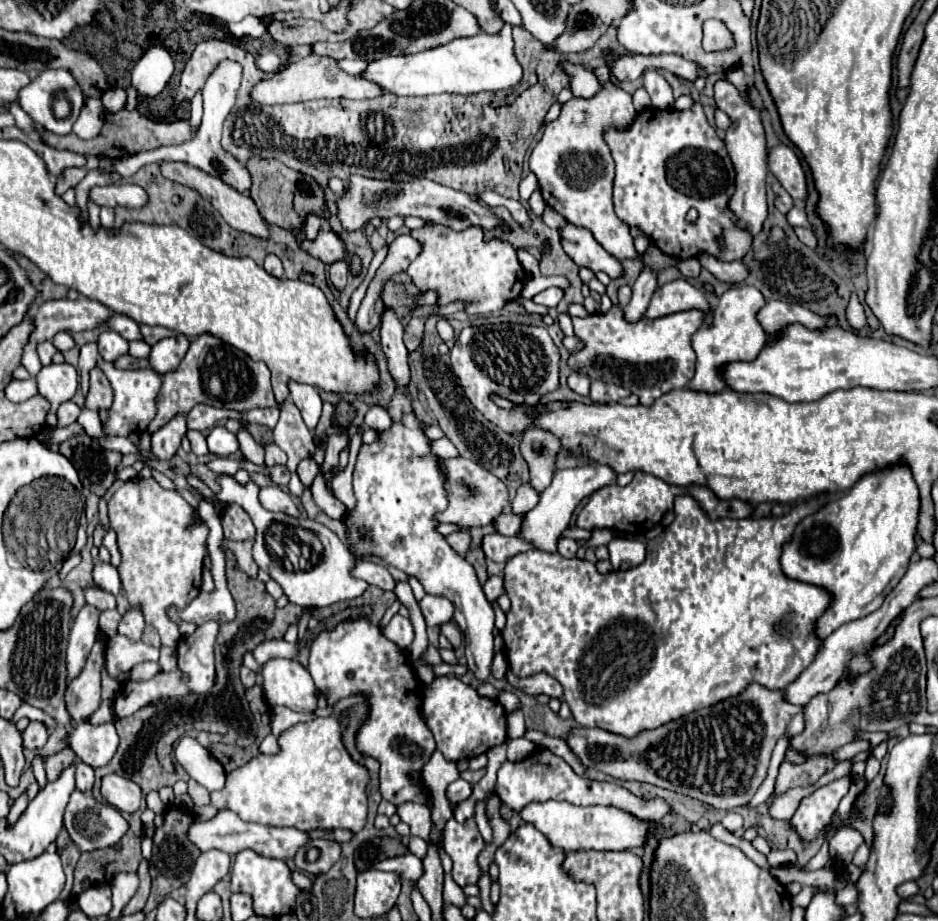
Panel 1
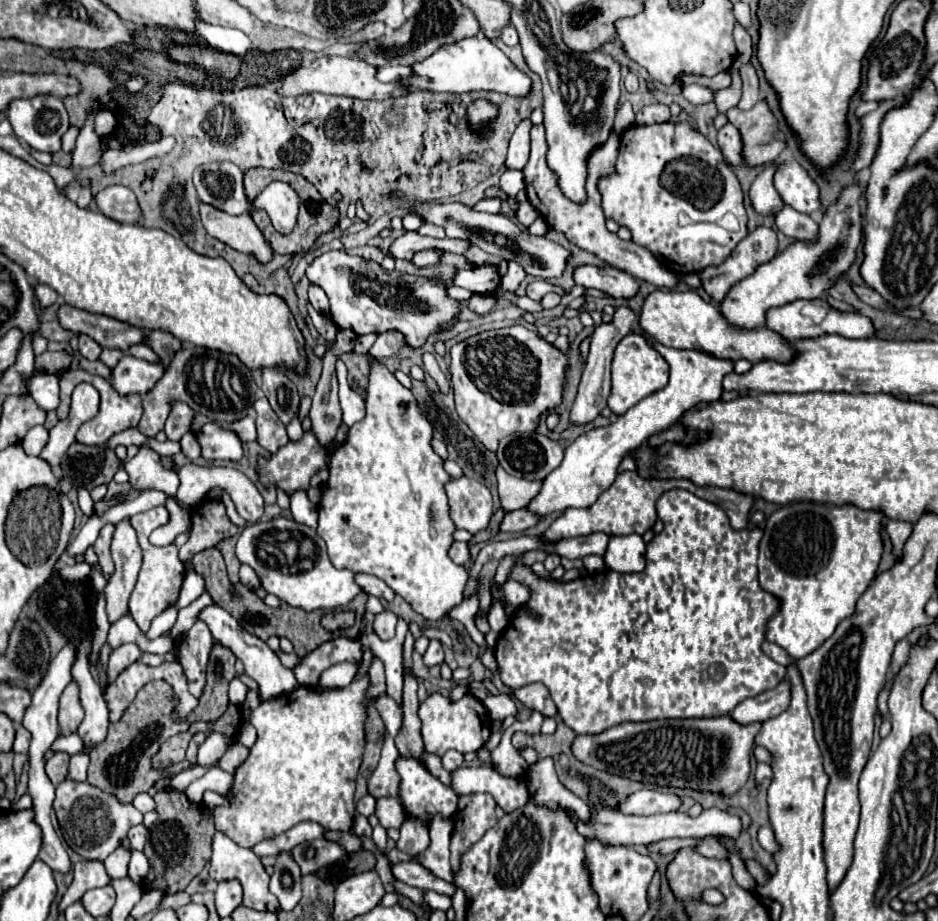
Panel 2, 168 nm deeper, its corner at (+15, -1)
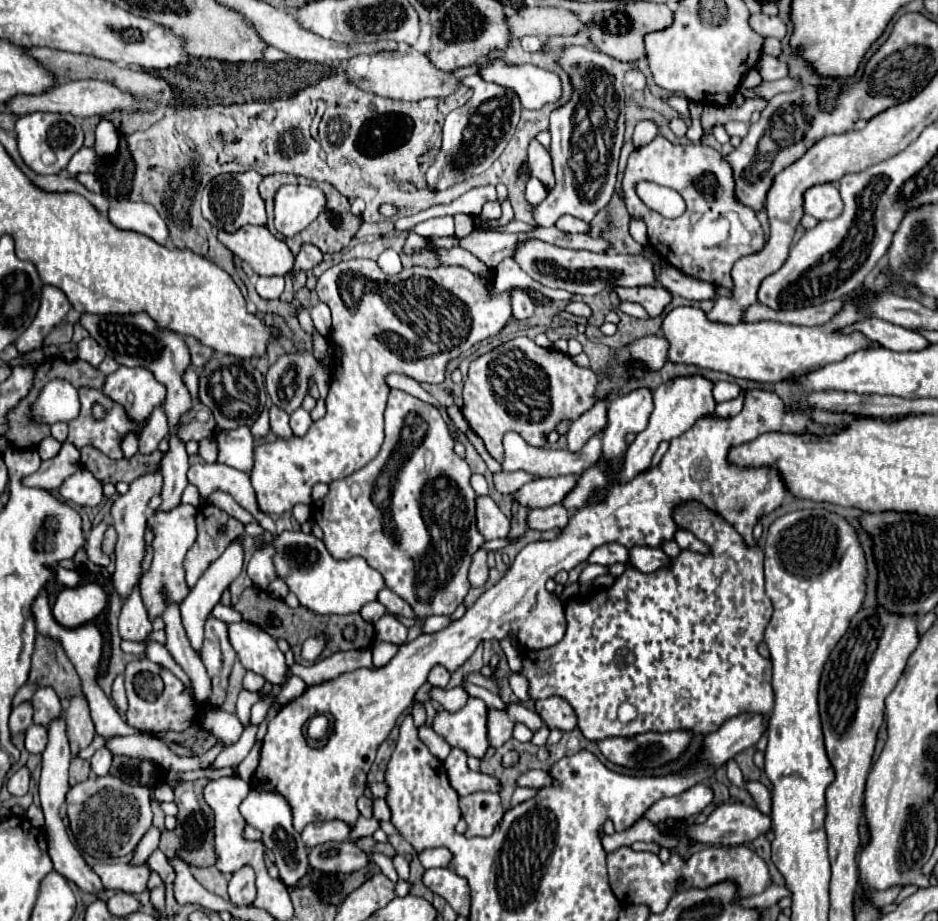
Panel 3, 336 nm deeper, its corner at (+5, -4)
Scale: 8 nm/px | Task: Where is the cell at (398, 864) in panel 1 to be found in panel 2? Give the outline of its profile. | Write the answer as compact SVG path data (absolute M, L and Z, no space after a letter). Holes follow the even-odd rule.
M415 860L413 862L393 864L391 870L393 870L395 878L399 878L401 882L405 882L405 884L409 884L413 888L419 888L419 890L435 890L435 892L445 894L445 896L453 896L455 890L457 890L455 884L437 878L433 872L429 872L427 868L423 868Z

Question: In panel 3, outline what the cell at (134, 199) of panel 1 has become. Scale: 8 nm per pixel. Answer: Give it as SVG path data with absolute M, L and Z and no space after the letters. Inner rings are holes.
M121 199L121 201L111 203L109 221L119 229L143 233L161 245L165 245L167 237L169 237L167 225L161 219L161 215L155 211L153 205L143 203L143 201Z

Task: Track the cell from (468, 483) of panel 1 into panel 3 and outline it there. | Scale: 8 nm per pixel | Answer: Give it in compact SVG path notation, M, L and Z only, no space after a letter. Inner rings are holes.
M489 495L477 497L477 529L483 539L505 539L511 521L501 513L497 503Z

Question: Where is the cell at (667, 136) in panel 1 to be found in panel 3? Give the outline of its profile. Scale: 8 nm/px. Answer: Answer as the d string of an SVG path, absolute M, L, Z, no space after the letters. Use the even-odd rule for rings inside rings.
M657 135L649 145L639 147L629 155L623 191L629 217L645 221L649 243L657 255L689 277L713 283L717 287L731 287L733 263L765 245L763 229L755 211L743 205L735 195L731 165L717 149L705 143L675 145L663 135ZM637 181L653 181L657 185L675 189L687 203L685 213L677 219L667 219L649 209L635 193Z

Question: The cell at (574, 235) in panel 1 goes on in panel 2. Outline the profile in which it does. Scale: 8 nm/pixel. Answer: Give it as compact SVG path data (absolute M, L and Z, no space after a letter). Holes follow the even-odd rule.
M581 266L575 270L575 282L583 288L595 288L607 292L613 298L633 298L639 292L639 282L613 266L595 268L595 266Z

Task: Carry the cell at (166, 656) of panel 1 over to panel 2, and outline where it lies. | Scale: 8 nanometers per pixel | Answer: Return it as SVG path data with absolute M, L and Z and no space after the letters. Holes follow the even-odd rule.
M169 606L165 612L161 612L159 616L153 618L147 636L149 636L149 638L157 638L157 636L169 632L171 626L175 624L175 620L177 620L177 608L175 608L175 606Z

